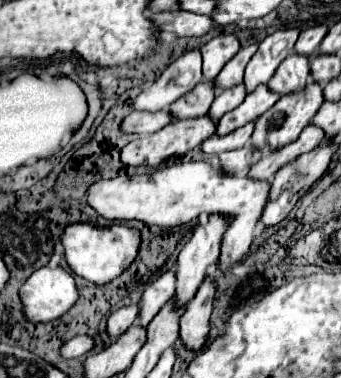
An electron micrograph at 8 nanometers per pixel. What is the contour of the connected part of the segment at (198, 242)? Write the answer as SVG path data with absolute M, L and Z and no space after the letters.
M208 216L208 222L196 226L190 242L178 254L178 304L186 304L196 294L206 276L206 268L218 260L226 220L230 220L230 216Z

